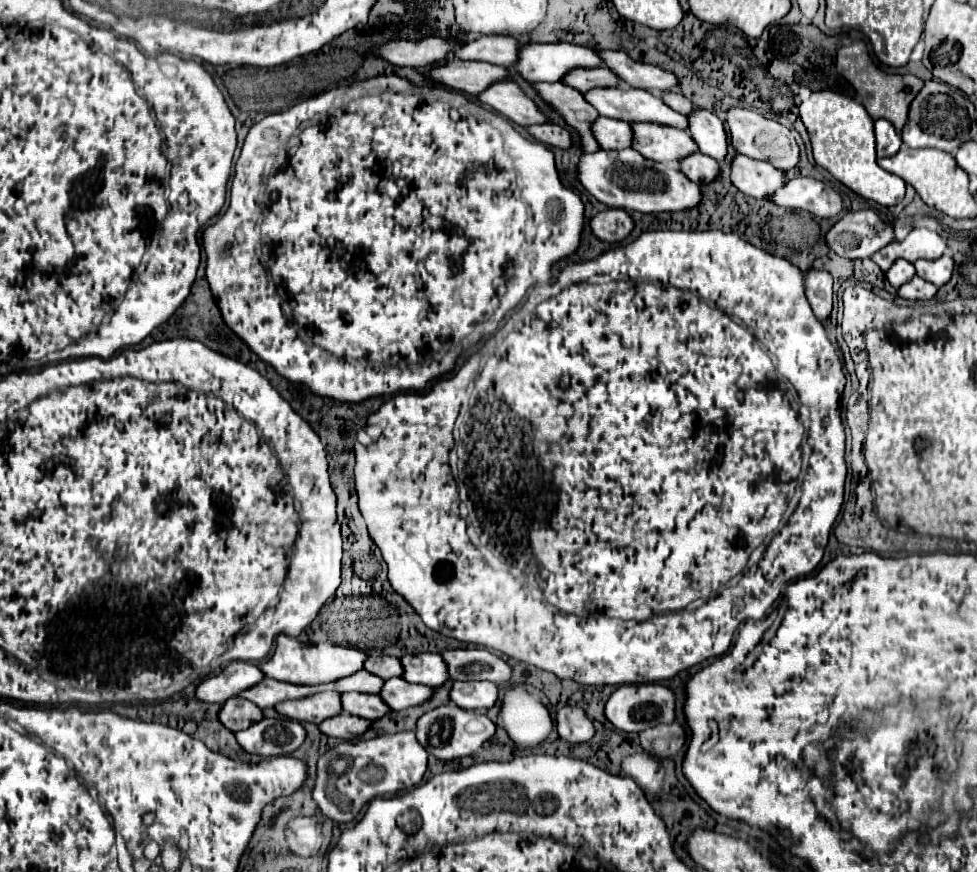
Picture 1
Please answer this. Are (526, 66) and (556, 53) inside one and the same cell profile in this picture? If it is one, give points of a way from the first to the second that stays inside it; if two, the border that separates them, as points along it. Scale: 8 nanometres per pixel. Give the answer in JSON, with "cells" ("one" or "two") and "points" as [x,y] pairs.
{"cells":"one","points":[[538,63]]}

